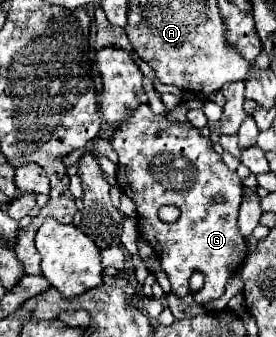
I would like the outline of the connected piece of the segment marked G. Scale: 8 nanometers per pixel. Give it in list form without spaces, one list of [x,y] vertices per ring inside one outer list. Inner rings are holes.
[[[141,104],[135,114],[129,114],[125,122],[113,132],[111,146],[119,156],[119,170],[117,170],[117,184],[127,194],[135,208],[137,208],[137,220],[139,220],[139,234],[143,240],[149,242],[149,246],[157,252],[163,270],[167,272],[171,280],[171,292],[177,296],[189,294],[189,278],[193,272],[205,274],[205,286],[193,294],[193,298],[203,304],[209,300],[215,300],[223,296],[227,280],[243,266],[247,258],[247,242],[239,234],[237,228],[237,212],[243,198],[243,184],[237,176],[237,172],[231,172],[223,162],[221,156],[211,148],[211,140],[203,138],[199,128],[185,122],[173,122],[163,116],[155,116],[149,108],[149,104]],[[223,194],[225,202],[215,204],[211,198]],[[163,204],[175,204],[181,208],[181,216],[173,224],[165,224],[157,218],[157,210]]]

